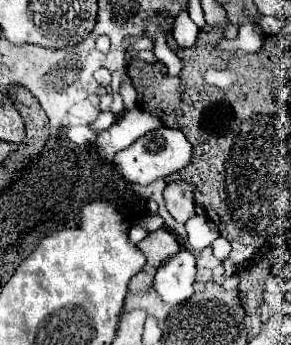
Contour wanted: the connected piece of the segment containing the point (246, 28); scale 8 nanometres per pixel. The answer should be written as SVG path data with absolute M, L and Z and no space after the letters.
M251 22L247 24L241 24L239 26L239 36L234 40L222 40L218 47L222 52L234 53L237 50L241 50L245 53L255 53L255 48L261 48L263 46L263 30Z

